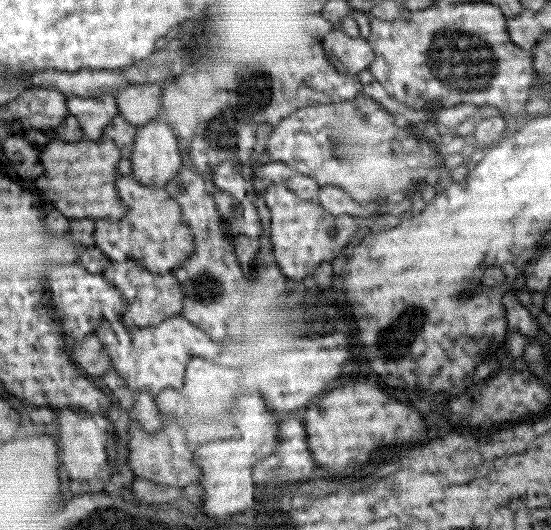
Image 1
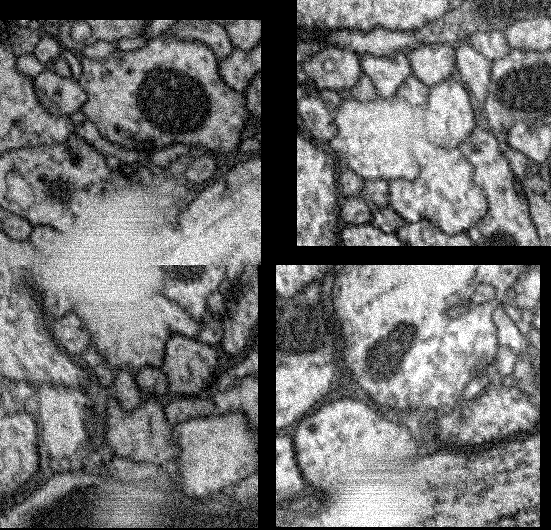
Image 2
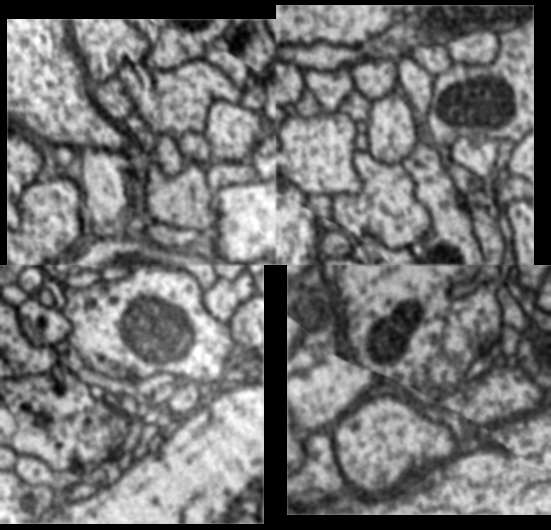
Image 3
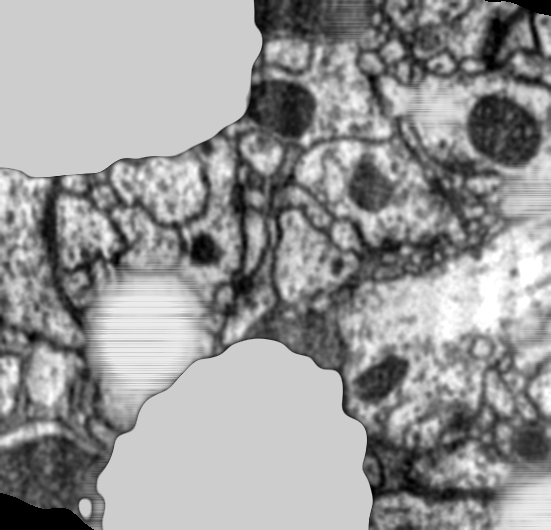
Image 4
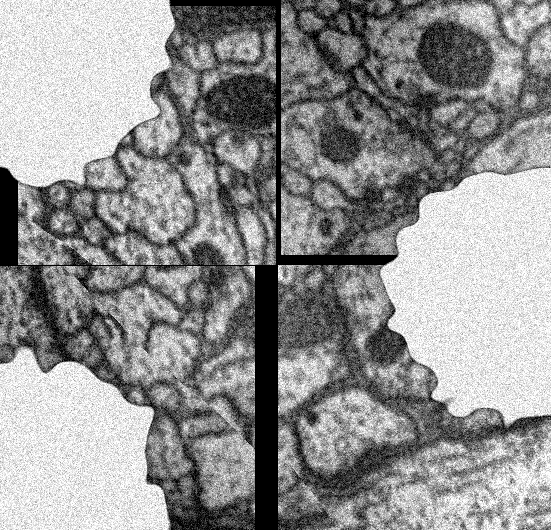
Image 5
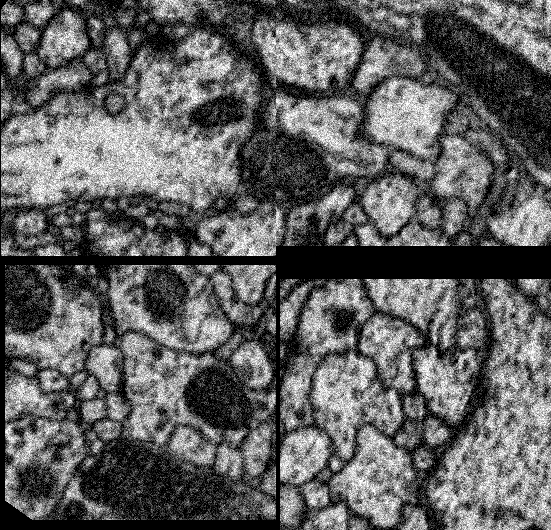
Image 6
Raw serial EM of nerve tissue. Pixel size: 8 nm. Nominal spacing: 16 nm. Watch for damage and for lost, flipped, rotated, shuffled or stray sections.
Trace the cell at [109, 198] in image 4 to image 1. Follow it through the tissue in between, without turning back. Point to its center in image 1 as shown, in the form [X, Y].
[94, 260]

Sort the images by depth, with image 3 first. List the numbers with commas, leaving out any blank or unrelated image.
3, 2, 1, 5, 4, 6

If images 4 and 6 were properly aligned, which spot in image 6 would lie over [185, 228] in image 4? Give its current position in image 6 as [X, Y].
[350, 346]

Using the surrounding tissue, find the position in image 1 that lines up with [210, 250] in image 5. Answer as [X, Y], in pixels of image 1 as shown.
[209, 279]

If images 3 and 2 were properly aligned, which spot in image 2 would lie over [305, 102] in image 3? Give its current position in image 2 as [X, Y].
[361, 87]

